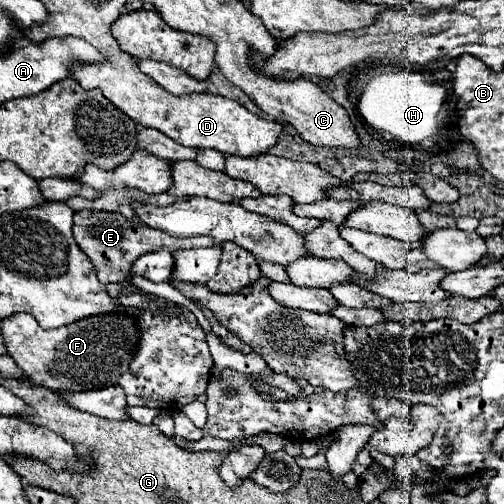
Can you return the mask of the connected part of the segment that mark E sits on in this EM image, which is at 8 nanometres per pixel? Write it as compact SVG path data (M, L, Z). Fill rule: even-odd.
M79 210L73 216L73 236L79 244L79 248L89 256L93 262L99 280L103 284L109 282L123 282L131 274L133 262L143 256L145 252L151 252L155 248L167 248L171 252L185 250L185 248L203 248L215 244L209 236L195 236L195 238L179 238L171 236L167 232L149 228L149 226L135 226L129 220L125 220L121 214L111 212L91 212L91 210Z

